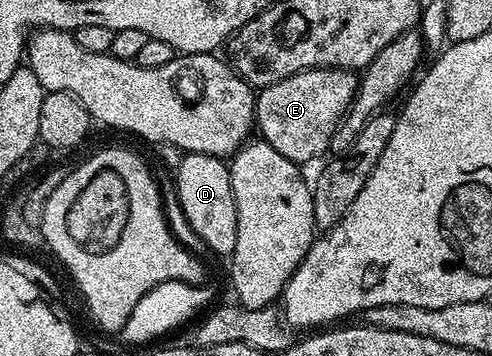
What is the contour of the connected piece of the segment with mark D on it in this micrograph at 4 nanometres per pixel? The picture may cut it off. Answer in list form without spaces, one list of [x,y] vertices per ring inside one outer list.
[[[185,153],[182,163],[174,170],[176,188],[174,194],[179,201],[190,227],[197,232],[208,248],[208,253],[231,258],[234,243],[238,243],[238,215],[234,203],[234,191],[230,183],[228,165],[221,158],[205,153]]]

